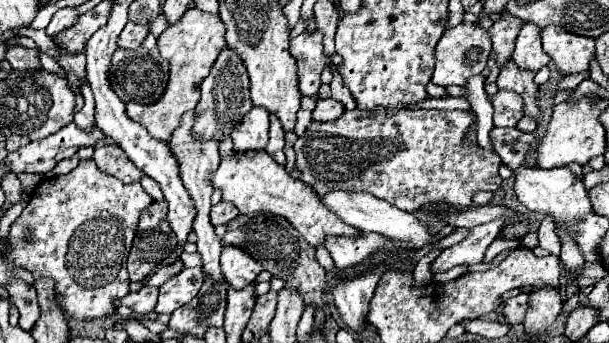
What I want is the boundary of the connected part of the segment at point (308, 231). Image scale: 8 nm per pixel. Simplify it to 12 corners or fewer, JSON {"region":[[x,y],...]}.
{"region":[[267,152],[223,158],[211,182],[241,214],[271,212],[319,248],[359,236]]}

